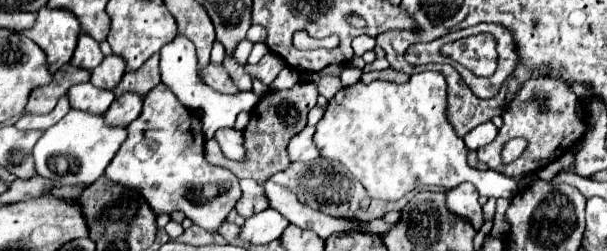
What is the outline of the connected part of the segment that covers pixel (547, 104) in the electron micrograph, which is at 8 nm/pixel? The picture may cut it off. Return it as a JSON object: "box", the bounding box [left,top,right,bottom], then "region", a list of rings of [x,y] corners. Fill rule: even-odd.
{"box":[478,79,586,175],"region":[[[532,79],[532,83],[526,83],[520,89],[520,95],[508,105],[508,113],[502,115],[504,125],[498,131],[496,141],[478,149],[478,159],[486,163],[490,169],[496,169],[504,175],[518,175],[524,171],[538,171],[564,155],[576,141],[582,139],[586,125],[582,119],[576,117],[576,105],[578,97],[570,87],[564,87],[564,83],[556,83],[554,79]],[[516,137],[524,137],[528,141],[524,153],[512,161],[502,161],[502,147]]]}

